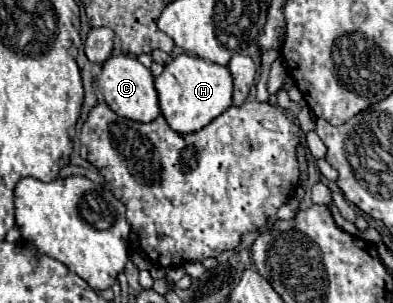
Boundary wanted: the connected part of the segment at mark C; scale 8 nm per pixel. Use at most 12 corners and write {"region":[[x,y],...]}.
{"region":[[111,55],[97,91],[119,115],[159,115],[153,75],[135,55]]}

